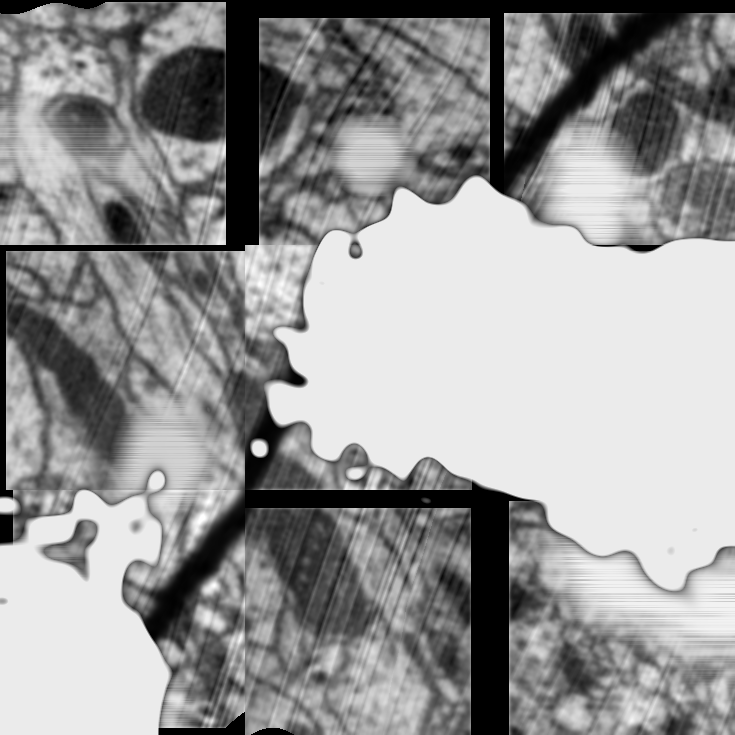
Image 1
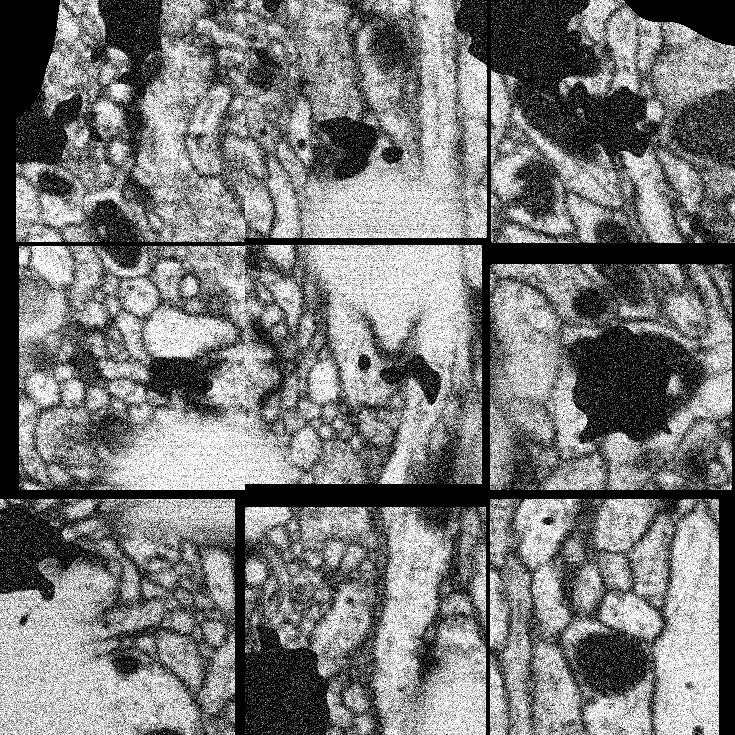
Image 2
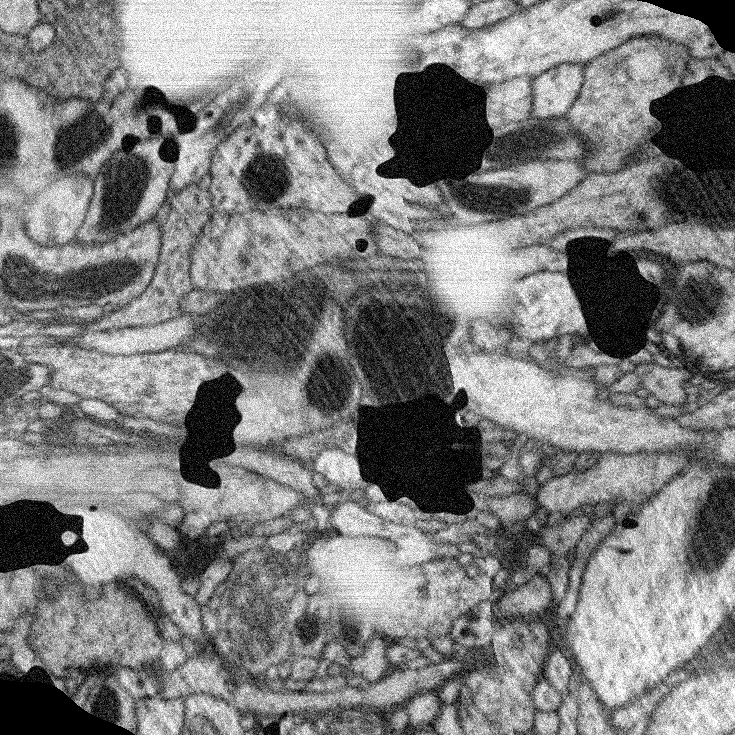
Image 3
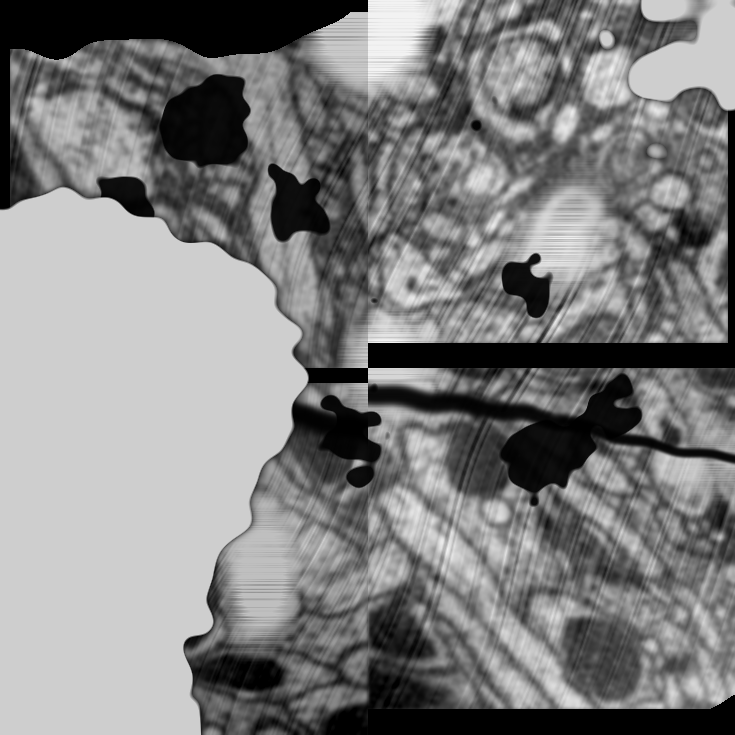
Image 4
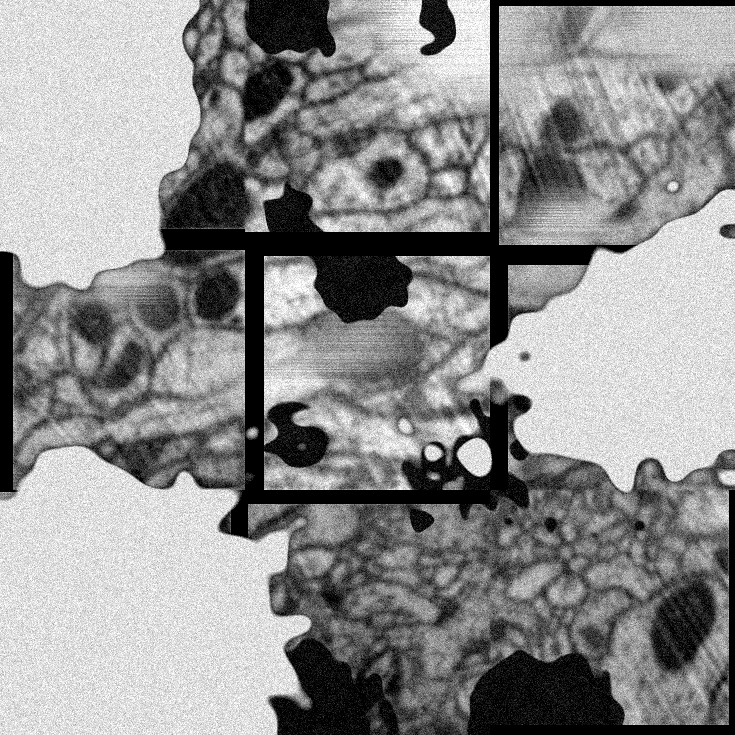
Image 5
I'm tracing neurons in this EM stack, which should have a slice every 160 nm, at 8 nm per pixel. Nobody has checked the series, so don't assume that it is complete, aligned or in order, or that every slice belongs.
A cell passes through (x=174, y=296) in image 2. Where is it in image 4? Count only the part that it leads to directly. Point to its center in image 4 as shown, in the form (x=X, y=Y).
(x=667, y=428)

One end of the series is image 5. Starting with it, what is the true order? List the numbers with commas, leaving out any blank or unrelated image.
5, 2, 4, 3, 1

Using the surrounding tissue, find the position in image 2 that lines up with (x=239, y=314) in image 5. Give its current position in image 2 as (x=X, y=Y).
(x=561, y=376)

